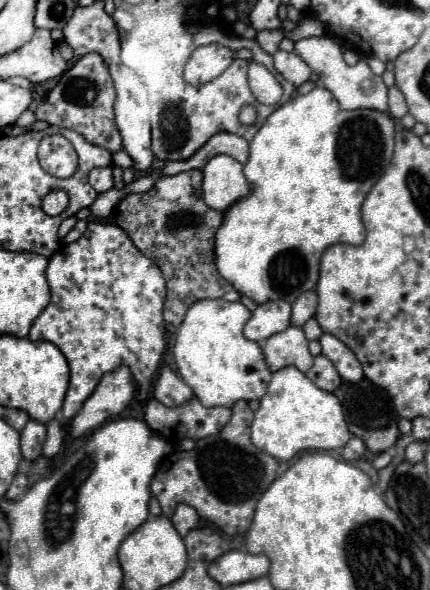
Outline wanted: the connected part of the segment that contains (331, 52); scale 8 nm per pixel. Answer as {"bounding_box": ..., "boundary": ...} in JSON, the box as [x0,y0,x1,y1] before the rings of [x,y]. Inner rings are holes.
{"bounding_box":[294,36,388,112],"boundary":[[[330,36],[302,38],[296,42],[294,52],[312,68],[312,72],[318,74],[320,82],[324,84],[324,88],[328,88],[334,94],[342,110],[356,110],[356,108],[374,108],[380,112],[388,110],[388,94],[386,94],[388,88],[382,82],[382,78],[370,70],[364,58],[358,60],[354,66],[348,66],[342,58],[340,46]]]}

